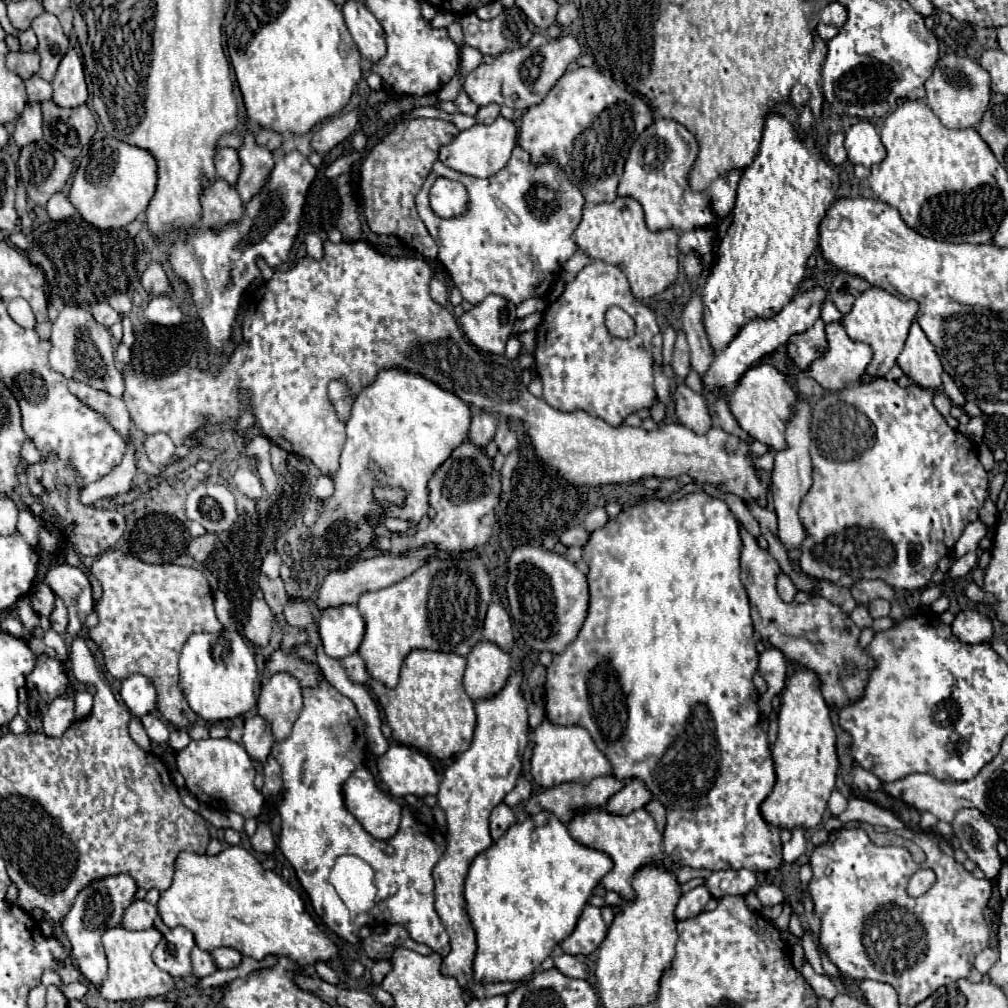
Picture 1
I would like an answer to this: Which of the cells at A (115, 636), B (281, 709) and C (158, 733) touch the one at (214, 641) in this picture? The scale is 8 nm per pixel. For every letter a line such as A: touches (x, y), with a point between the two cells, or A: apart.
A: touches (178, 670)
B: touches (255, 700)
C: apart

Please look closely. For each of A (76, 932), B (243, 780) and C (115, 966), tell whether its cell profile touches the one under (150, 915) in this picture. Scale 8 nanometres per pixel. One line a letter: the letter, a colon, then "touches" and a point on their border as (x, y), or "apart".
A: touches (125, 910)
B: apart
C: touches (137, 930)

